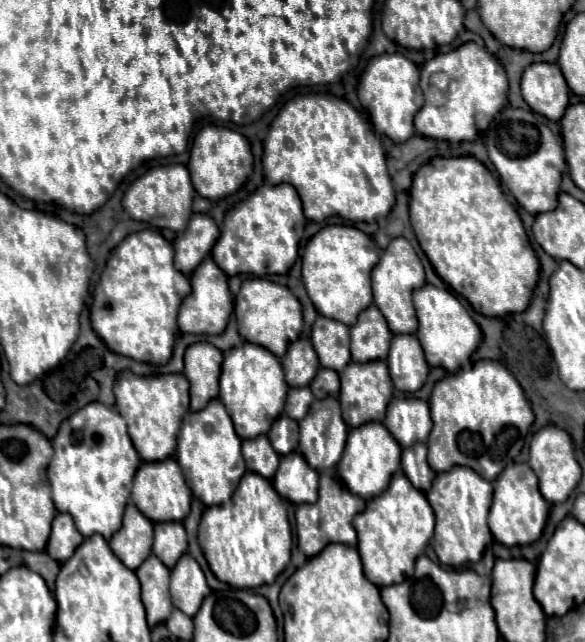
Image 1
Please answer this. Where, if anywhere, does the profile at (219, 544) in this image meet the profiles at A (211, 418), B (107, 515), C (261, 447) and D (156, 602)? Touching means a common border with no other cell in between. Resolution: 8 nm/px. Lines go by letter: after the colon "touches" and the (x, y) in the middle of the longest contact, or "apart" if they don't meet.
A: touches (231, 495)
B: apart
C: touches (259, 474)
D: apart

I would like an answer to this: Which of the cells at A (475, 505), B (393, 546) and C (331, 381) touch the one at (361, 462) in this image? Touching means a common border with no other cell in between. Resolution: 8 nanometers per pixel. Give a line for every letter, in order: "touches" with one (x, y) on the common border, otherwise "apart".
A: apart
B: touches (386, 488)
C: apart

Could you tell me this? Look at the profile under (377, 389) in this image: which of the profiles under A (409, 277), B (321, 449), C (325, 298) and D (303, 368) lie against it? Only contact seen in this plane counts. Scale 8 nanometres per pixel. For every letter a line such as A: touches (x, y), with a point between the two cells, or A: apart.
A: apart
B: touches (341, 413)
C: apart
D: apart

